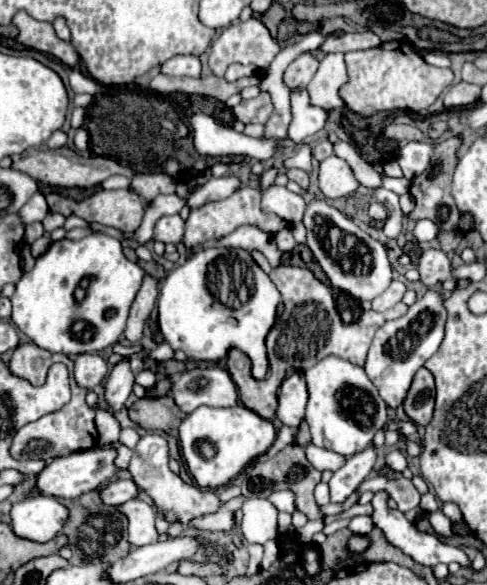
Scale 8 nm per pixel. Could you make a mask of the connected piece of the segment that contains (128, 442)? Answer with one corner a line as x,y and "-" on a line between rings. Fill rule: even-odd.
123,428
121,436
119,436
119,442
127,448
135,448
135,444
139,442
139,434
133,428

